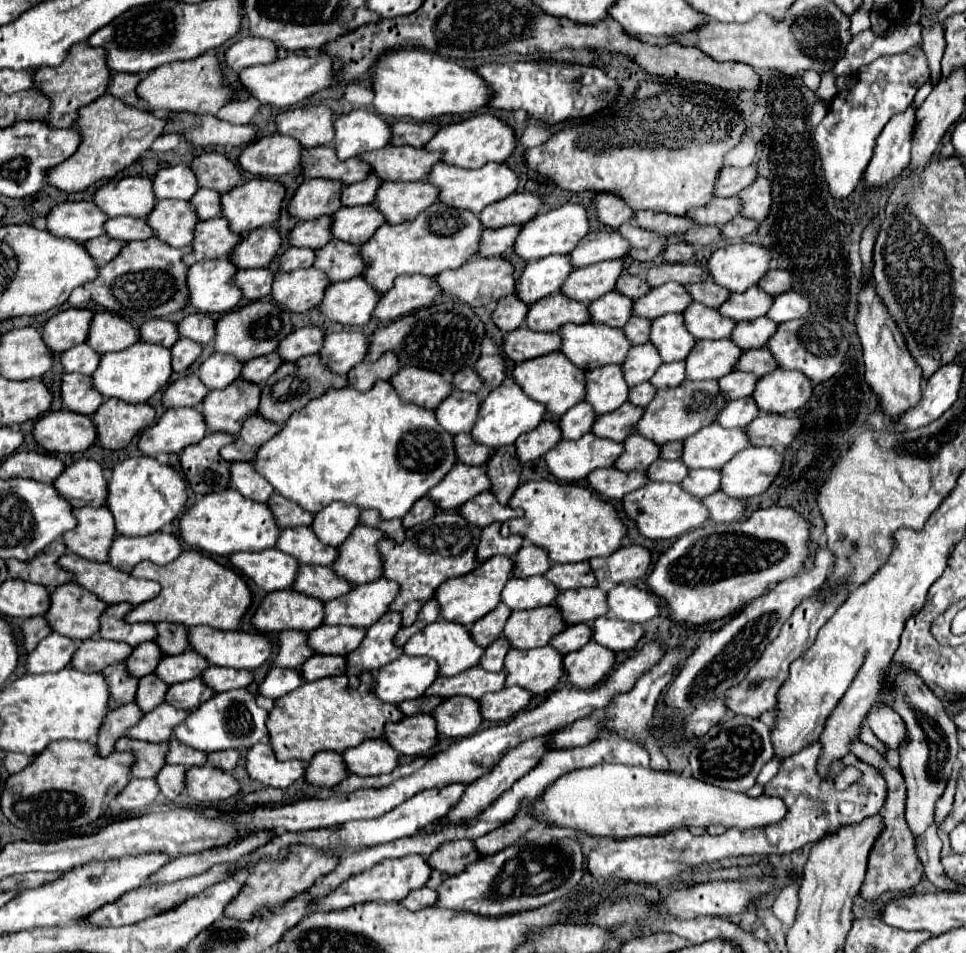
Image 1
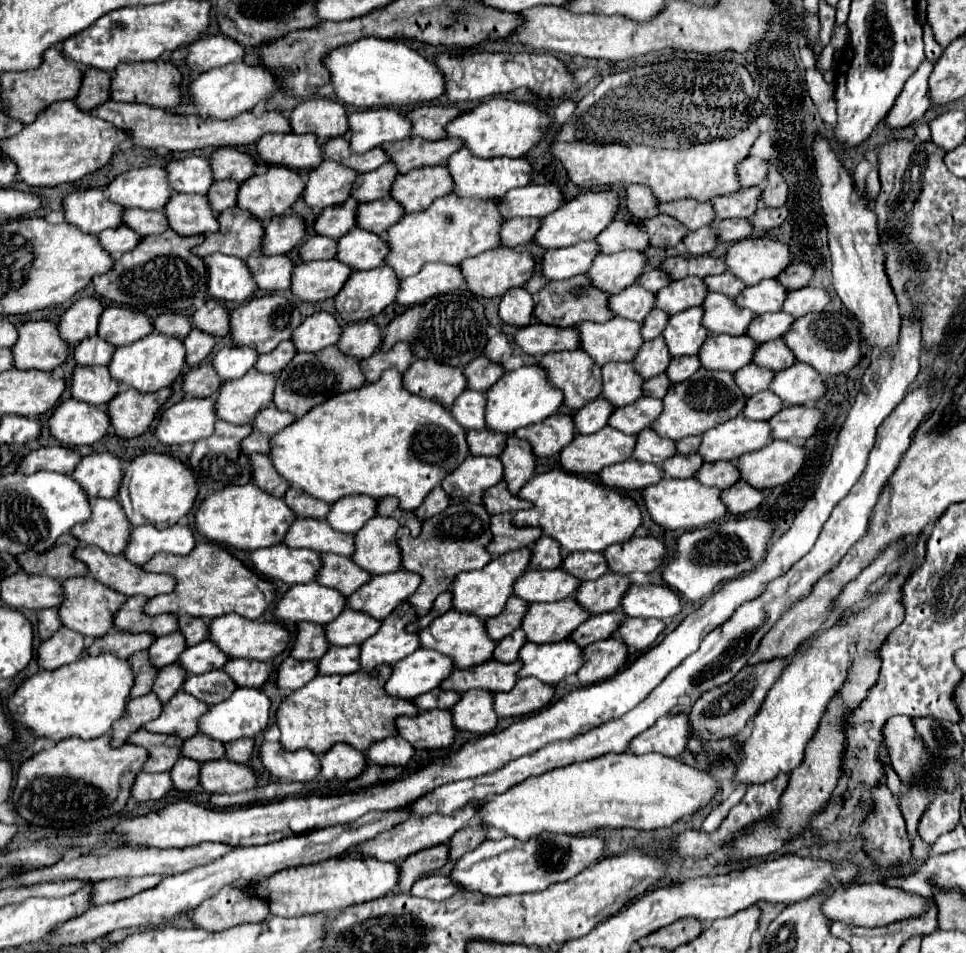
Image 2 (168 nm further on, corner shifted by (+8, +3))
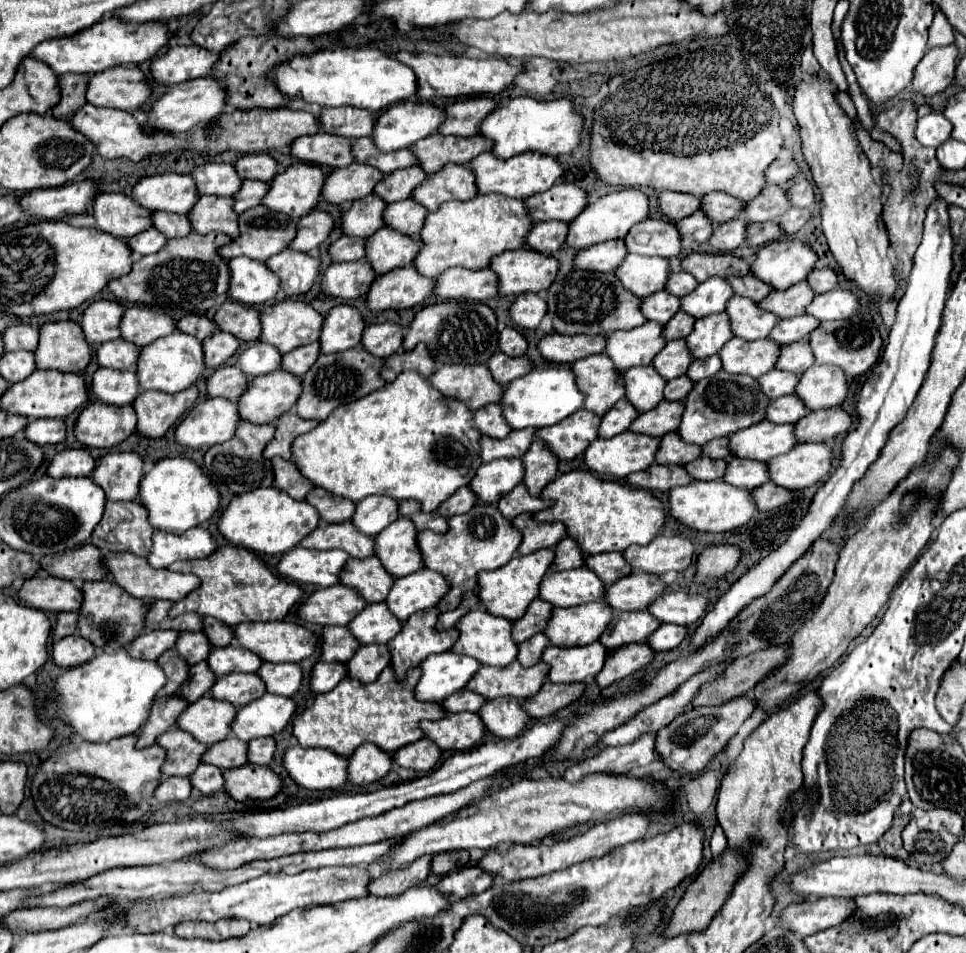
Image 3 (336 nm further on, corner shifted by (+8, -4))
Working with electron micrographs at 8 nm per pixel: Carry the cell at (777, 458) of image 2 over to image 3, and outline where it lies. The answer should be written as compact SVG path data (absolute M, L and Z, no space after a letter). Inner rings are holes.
M800 443L786 455L766 461L770 467L770 481L788 491L816 485L830 471L832 451L824 443Z

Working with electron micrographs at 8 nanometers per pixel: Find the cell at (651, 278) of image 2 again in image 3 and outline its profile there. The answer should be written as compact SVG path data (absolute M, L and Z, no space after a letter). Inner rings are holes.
M672 273L672 275L668 277L668 281L666 281L664 291L672 293L672 295L676 295L676 297L684 297L684 295L688 295L696 285L698 285L698 283L696 283L696 279L694 279L692 275L688 275L688 273Z

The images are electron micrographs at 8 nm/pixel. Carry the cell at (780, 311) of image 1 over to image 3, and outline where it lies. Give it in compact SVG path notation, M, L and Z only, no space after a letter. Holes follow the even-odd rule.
M834 289L828 293L820 293L812 299L806 313L826 321L826 319L848 319L850 315L858 313L858 299L850 291Z

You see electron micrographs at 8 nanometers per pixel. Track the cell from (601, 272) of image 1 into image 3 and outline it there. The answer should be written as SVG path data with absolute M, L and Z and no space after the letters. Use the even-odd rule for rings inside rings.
M626 255L626 259L614 269L620 283L638 297L646 297L664 289L668 277L668 261L662 257Z

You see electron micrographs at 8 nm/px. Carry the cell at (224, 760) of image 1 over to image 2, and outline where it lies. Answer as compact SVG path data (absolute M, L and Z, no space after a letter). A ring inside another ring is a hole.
M246 738L246 740L234 740L234 742L226 744L226 756L228 756L228 760L240 762L240 764L246 764L252 758L252 752L254 752L254 740L250 740L250 738Z

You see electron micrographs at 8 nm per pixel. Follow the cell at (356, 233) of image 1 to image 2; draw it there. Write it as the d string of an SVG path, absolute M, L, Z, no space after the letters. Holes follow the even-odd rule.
M386 196L358 206L358 226L370 228L370 232L384 236L390 226L398 224L404 218L404 214L404 208L392 196Z

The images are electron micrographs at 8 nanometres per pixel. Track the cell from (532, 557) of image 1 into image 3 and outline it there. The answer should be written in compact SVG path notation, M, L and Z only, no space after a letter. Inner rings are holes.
M564 537L558 541L558 545L554 547L556 557L552 563L552 571L564 571L564 569L576 569L584 565L582 559L582 551L578 549L576 541L570 537Z

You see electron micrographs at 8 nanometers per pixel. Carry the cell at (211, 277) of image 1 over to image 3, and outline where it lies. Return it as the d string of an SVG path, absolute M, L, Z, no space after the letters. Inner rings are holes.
M236 257L228 261L228 267L230 267L228 297L232 301L244 305L260 305L278 295L280 281L264 265L264 261Z

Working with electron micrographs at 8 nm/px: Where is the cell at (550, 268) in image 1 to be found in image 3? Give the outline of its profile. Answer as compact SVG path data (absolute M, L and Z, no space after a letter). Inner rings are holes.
M622 239L598 243L598 245L586 247L574 255L574 269L606 273L606 271L616 269L616 265L620 265L624 255L626 255L626 249L624 249Z

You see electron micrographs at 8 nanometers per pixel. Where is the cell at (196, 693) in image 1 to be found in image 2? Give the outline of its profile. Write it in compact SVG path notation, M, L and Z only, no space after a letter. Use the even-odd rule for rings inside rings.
M212 670L200 676L188 676L188 680L182 686L184 692L190 692L192 696L204 700L210 706L224 702L236 688L238 688L236 682L224 670Z

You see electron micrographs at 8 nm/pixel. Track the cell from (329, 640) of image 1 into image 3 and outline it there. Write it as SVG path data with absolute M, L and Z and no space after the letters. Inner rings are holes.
M386 603L366 605L348 625L350 633L358 639L360 645L372 643L388 643L398 631L402 623L388 611Z

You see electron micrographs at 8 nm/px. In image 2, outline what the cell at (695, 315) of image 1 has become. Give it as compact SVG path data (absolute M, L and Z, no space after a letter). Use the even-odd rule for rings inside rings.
M710 292L706 298L706 304L702 306L706 310L704 324L710 328L712 334L732 334L742 336L746 334L750 322L754 320L754 312L748 308L736 306L736 302L730 296Z

